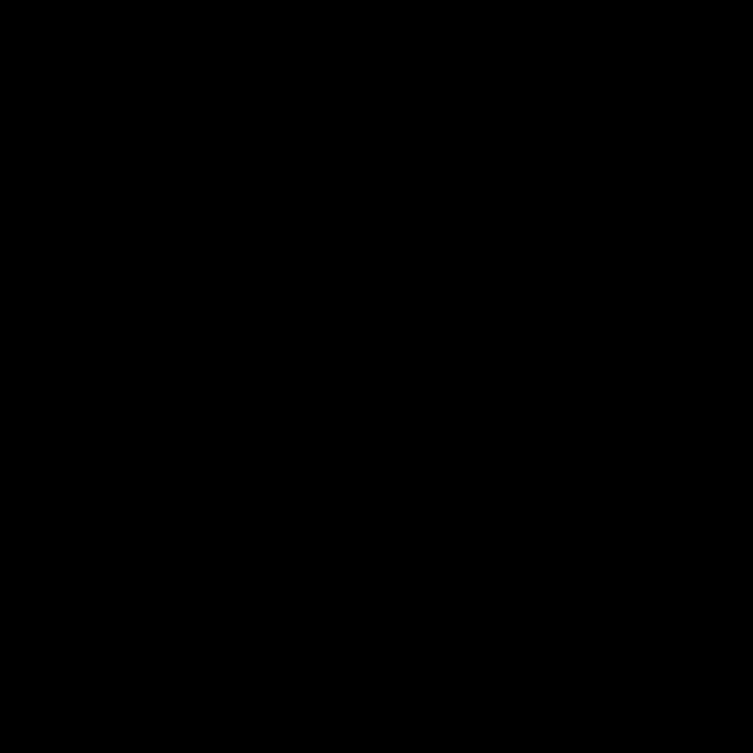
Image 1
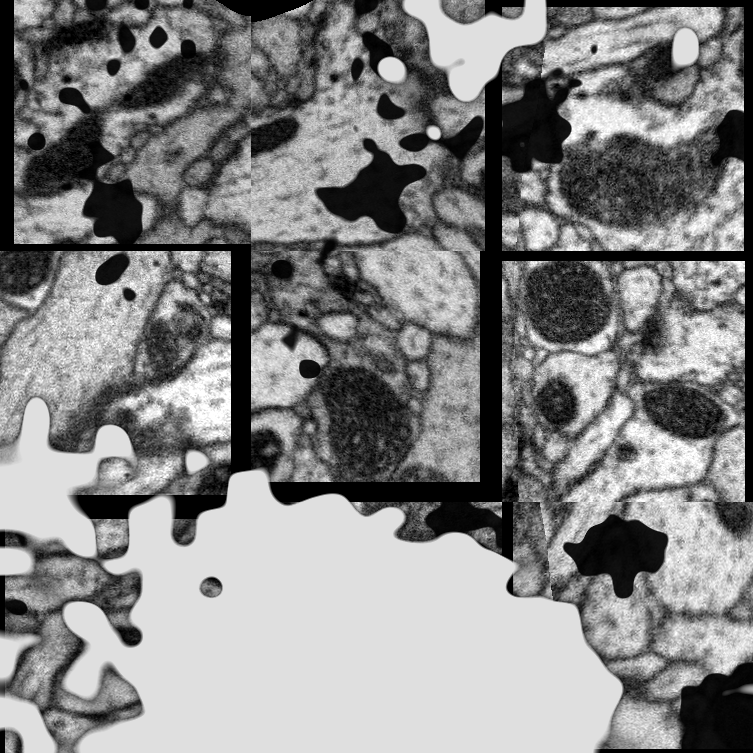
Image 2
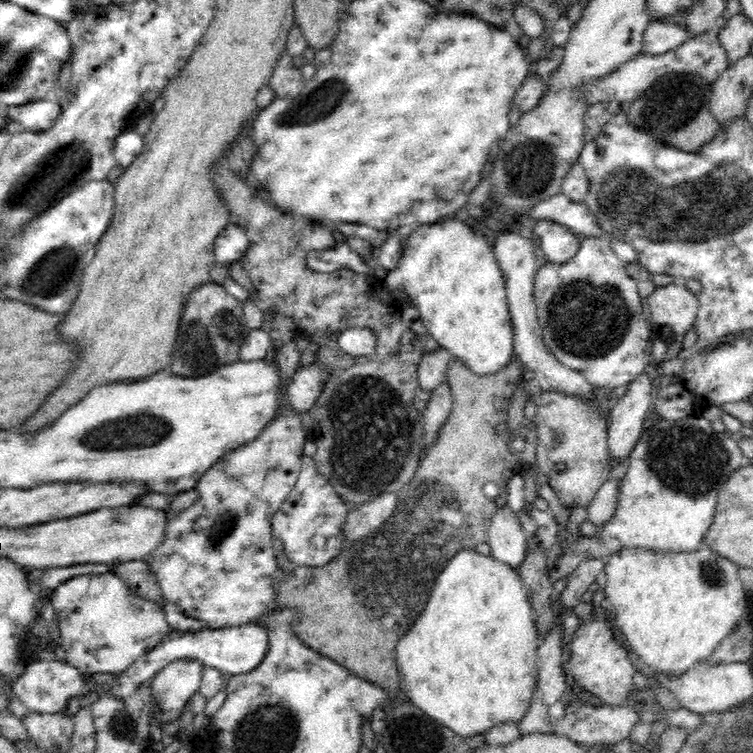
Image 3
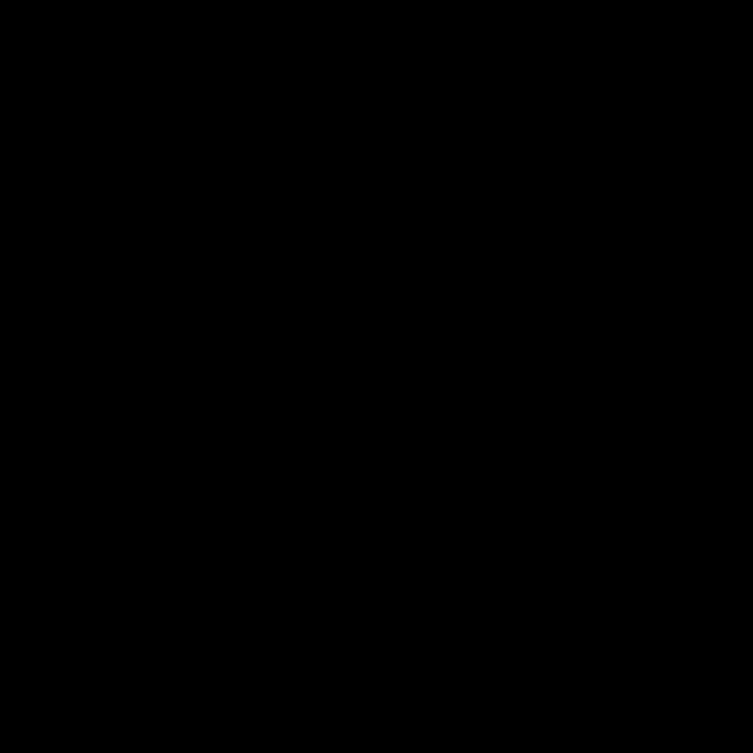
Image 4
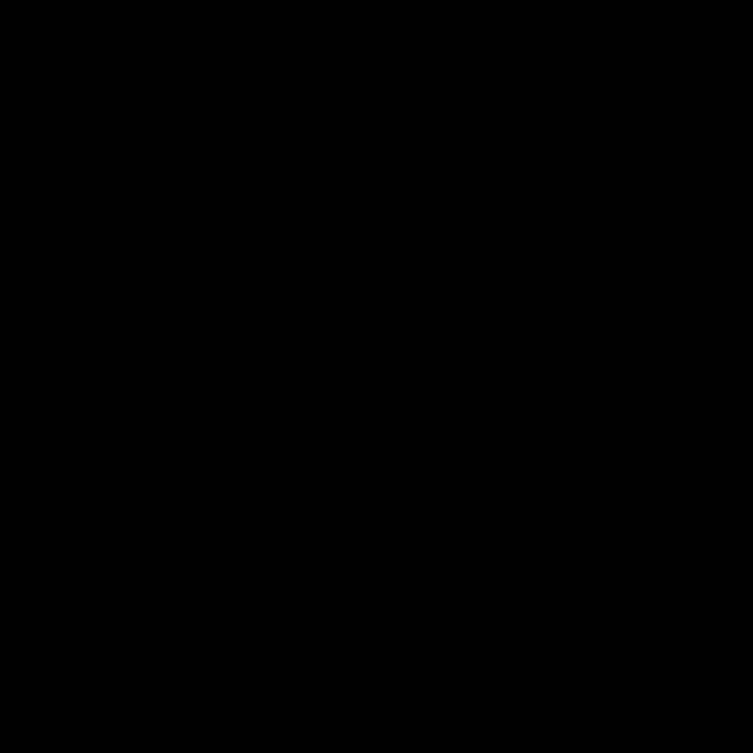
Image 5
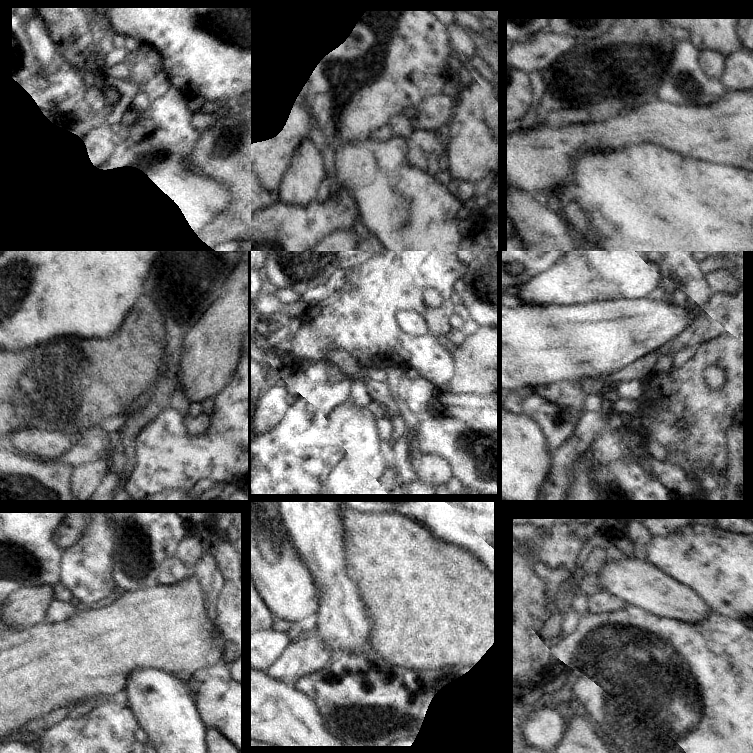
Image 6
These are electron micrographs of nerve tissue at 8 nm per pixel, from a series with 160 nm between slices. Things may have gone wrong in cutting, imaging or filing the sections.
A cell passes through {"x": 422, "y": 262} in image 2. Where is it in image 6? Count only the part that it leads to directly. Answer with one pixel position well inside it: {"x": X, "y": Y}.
{"x": 618, "y": 256}

